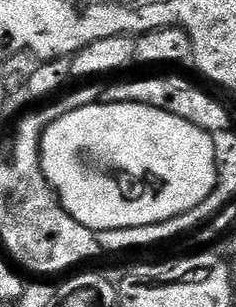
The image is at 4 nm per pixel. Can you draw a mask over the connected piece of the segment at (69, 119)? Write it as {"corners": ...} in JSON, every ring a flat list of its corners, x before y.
{"corners":[[118,101,108,105,96,103,94,105,86,105,80,109,74,109,68,113,62,113,60,117,54,118,50,123,52,125,48,129,44,128,42,130,41,167,43,169,43,179,51,186,64,211,68,212,77,223,96,231,145,227,146,225,165,223,174,217,180,217,182,213,197,207,197,203,204,201,213,191,213,187,219,178,219,168,217,167,215,152,213,151,211,134,203,130,202,124,194,125,185,119,177,119,177,115,169,115,169,111,161,111,157,107,138,105,128,101]]}

